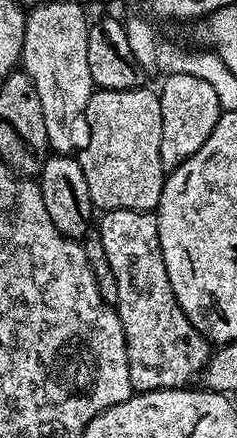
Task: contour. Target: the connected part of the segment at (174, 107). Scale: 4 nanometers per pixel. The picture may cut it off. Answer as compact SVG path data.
M170 74L163 79L164 87L158 93L162 104L162 164L165 171L171 172L186 161L202 144L206 144L206 136L214 132L214 124L218 124L221 108L214 88L206 80L189 74Z

